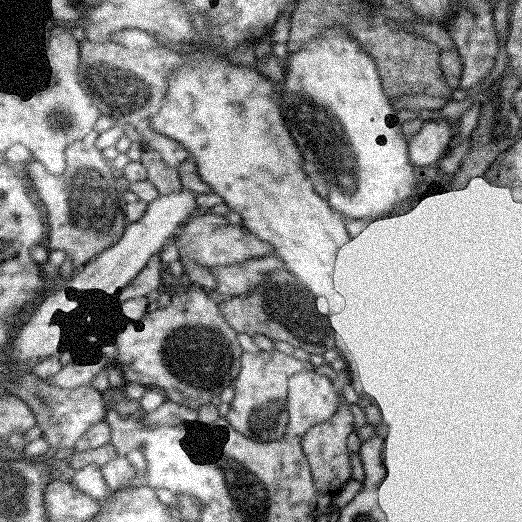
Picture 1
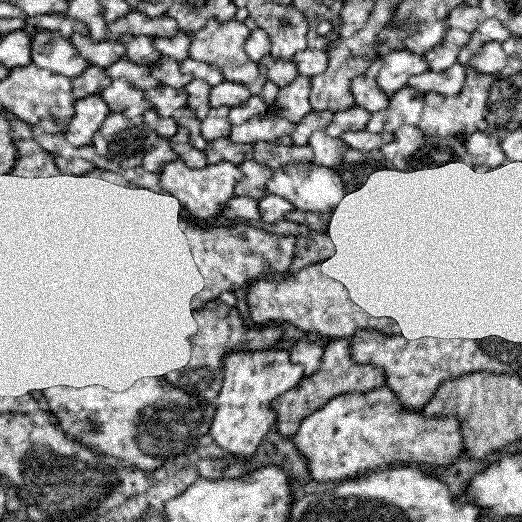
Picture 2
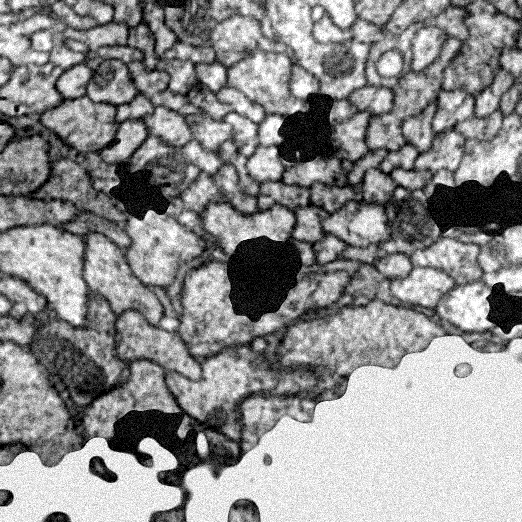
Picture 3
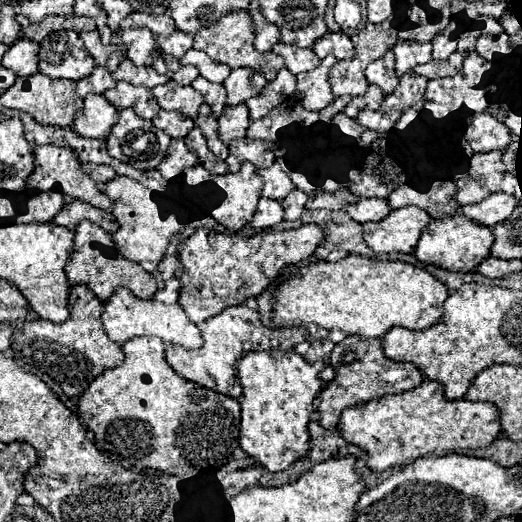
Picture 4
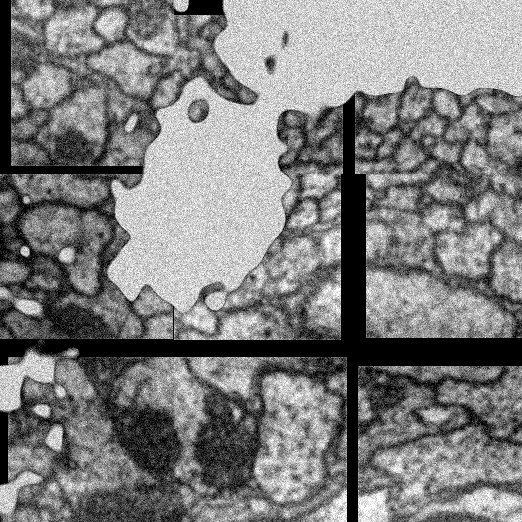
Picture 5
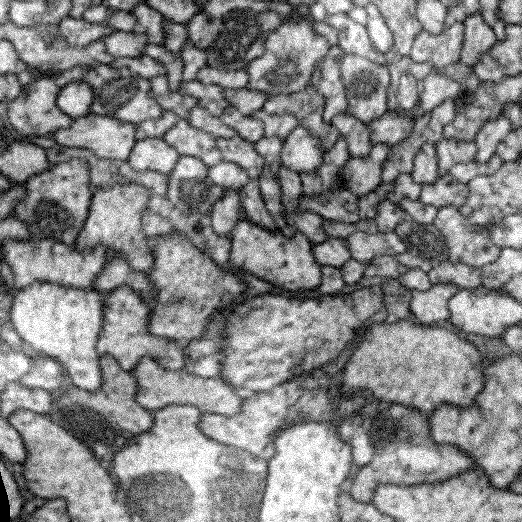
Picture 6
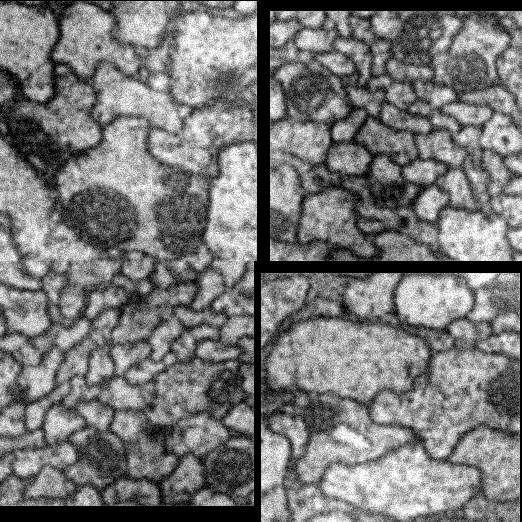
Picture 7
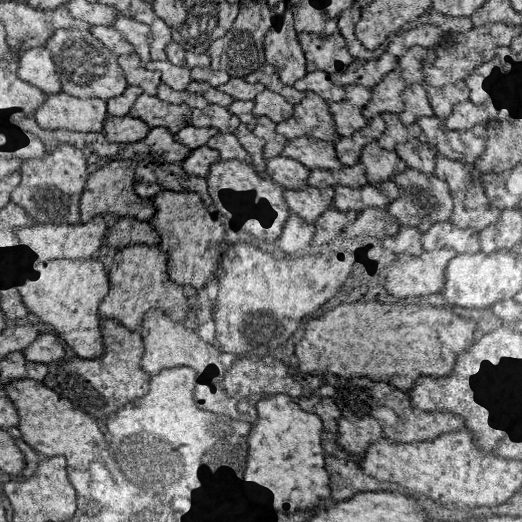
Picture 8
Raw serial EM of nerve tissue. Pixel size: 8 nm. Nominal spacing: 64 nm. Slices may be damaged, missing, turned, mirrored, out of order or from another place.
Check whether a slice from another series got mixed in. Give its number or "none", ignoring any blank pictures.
1

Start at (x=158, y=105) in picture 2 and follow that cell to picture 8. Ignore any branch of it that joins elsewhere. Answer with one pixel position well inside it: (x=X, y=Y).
(x=214, y=116)

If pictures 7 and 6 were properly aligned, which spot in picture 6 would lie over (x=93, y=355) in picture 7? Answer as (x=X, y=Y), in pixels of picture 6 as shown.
(x=420, y=151)

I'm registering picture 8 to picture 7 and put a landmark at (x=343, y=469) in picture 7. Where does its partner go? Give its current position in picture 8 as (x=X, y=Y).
(x=379, y=447)

